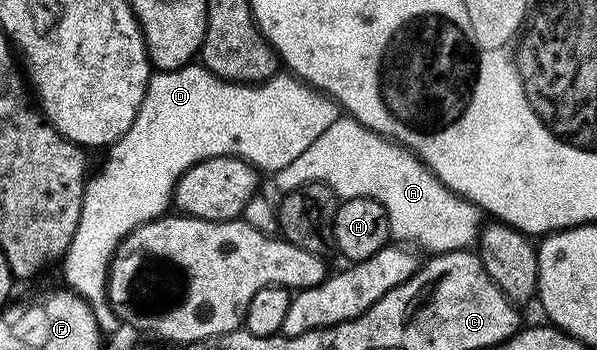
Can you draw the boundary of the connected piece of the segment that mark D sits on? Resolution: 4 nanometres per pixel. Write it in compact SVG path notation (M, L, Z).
M193 62L169 72L157 71L148 77L146 94L138 106L138 114L128 130L107 149L108 161L96 177L84 185L82 214L78 230L62 257L64 280L69 289L77 292L85 302L93 306L105 303L100 294L84 292L82 288L96 288L96 284L108 284L108 267L116 248L138 226L148 220L158 220L169 211L174 200L176 181L187 170L215 156L236 156L257 169L265 168L275 174L279 168L290 166L302 150L330 126L338 115L338 108L323 92L291 74L277 74L263 84L234 84L216 76L208 68Z

